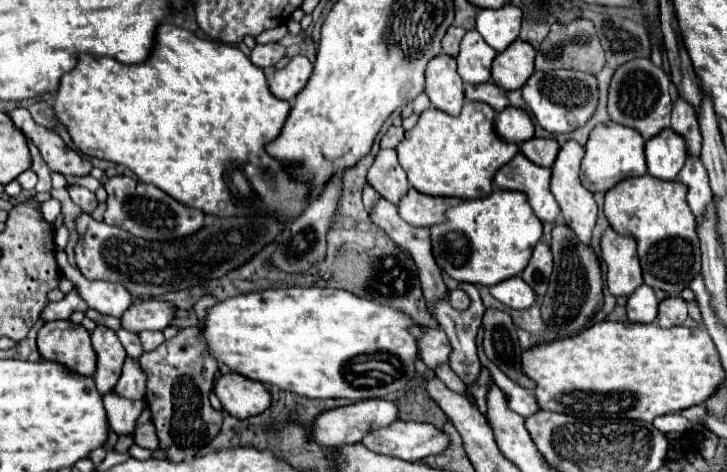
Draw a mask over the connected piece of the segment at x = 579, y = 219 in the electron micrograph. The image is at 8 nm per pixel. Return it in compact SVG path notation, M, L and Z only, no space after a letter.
M566 140L562 144L562 148L558 150L558 156L556 156L556 162L552 164L552 182L550 182L550 188L552 188L552 194L554 198L558 200L560 204L560 210L562 210L562 222L568 224L580 238L580 242L584 244L590 244L590 234L592 234L592 228L596 224L596 202L592 198L592 192L588 192L582 184L580 184L580 178L578 178L578 172L580 172L580 162L584 158L584 146L580 146L576 140Z

